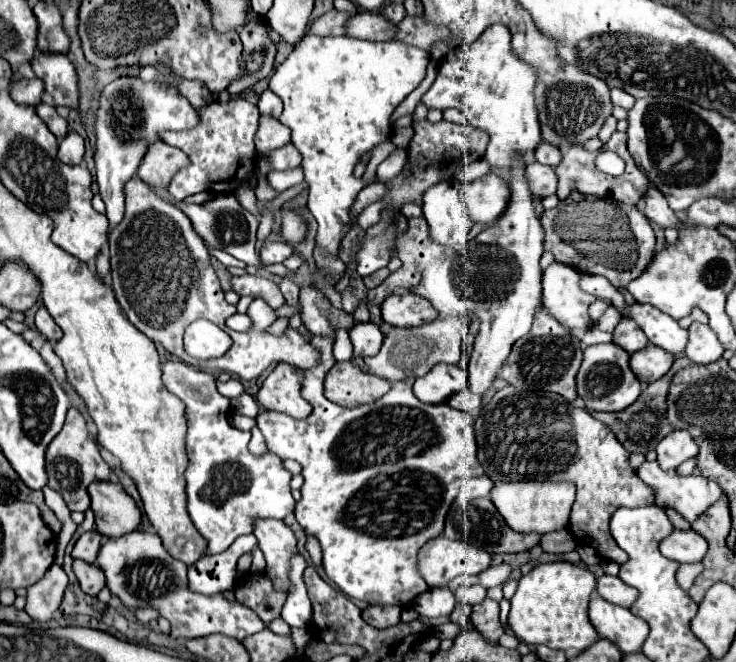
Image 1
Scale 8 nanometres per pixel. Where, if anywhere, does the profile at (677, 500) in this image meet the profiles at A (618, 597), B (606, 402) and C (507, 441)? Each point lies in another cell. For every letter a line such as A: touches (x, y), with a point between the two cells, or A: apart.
A: apart
B: apart
C: touches (646, 484)

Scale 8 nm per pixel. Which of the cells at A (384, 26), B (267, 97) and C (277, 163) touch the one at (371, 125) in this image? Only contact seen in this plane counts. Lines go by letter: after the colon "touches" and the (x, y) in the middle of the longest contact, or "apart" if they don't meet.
A: touches (369, 39)
B: touches (279, 98)
C: touches (298, 151)

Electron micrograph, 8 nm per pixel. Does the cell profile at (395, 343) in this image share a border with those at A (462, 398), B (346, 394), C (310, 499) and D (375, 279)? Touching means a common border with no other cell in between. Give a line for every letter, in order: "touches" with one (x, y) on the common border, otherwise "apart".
A: apart
B: touches (379, 376)
C: touches (399, 380)
D: apart

